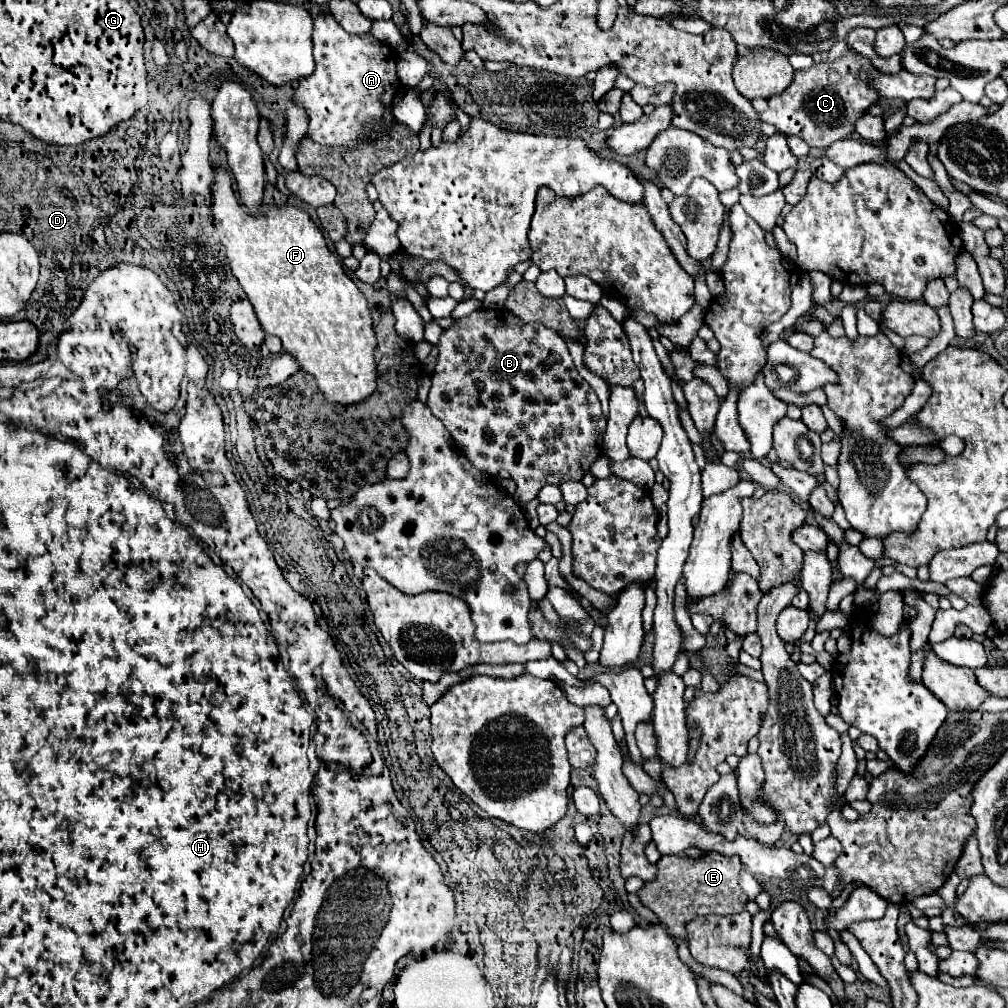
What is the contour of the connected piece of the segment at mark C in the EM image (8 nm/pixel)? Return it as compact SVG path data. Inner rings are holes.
M848 53L832 63L820 61L810 69L796 71L792 85L782 95L768 99L762 121L774 125L784 135L802 137L810 147L826 149L834 141L850 137L854 123L880 101L878 91L870 87L870 79L874 79L874 75L866 75Z

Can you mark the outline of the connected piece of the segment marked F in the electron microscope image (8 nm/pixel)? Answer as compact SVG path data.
M216 169L212 215L220 241L226 247L230 269L248 295L264 333L282 339L284 351L298 361L302 371L314 375L322 395L330 399L330 403L358 405L362 399L368 399L376 389L376 335L368 303L356 283L346 275L340 261L330 253L322 231L312 219L298 207L268 207L262 217L252 217L236 199L232 179L224 169Z

